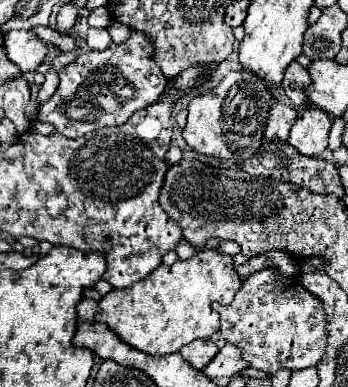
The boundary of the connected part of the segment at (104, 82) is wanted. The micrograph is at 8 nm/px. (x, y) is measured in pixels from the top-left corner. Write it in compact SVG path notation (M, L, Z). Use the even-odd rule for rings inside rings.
M132 32L124 44L112 44L108 50L102 50L102 52L90 50L78 56L72 64L64 66L58 72L60 74L58 90L48 102L40 106L40 120L52 124L66 138L80 138L104 126L120 126L120 122L124 124L134 114L134 110L154 104L166 88L166 78L154 66L150 44L152 42L148 36ZM120 60L122 60L122 66L124 66L124 60L146 60L146 66L150 66L150 90L148 90L148 70L146 70L146 86L144 82L138 82L136 78L132 78L132 82L128 84L130 88L128 92L132 94L132 98L122 104L118 102L120 74L124 80L124 68L120 68ZM118 108L122 108L122 112L118 112Z

